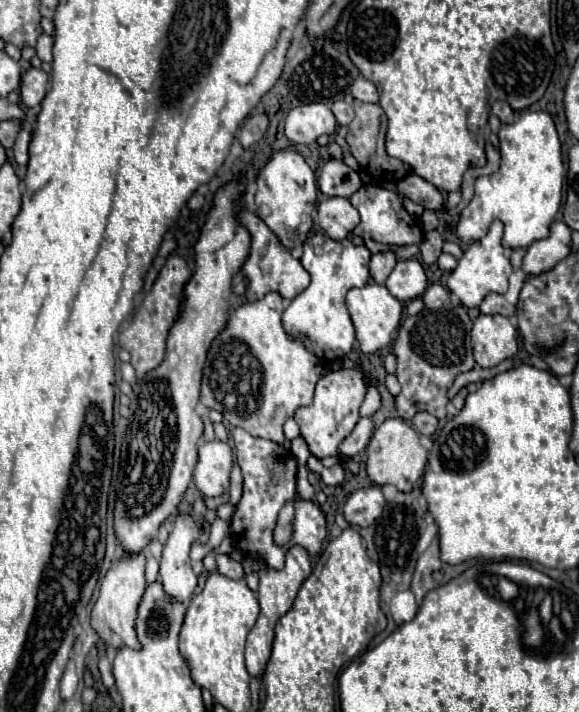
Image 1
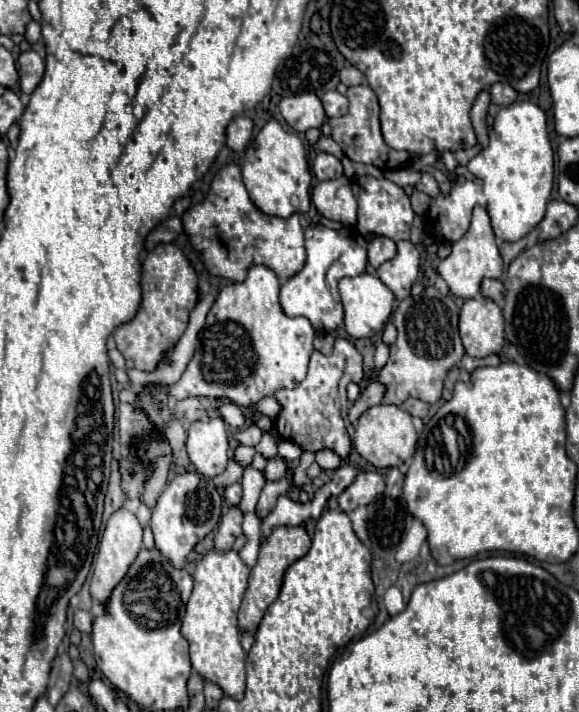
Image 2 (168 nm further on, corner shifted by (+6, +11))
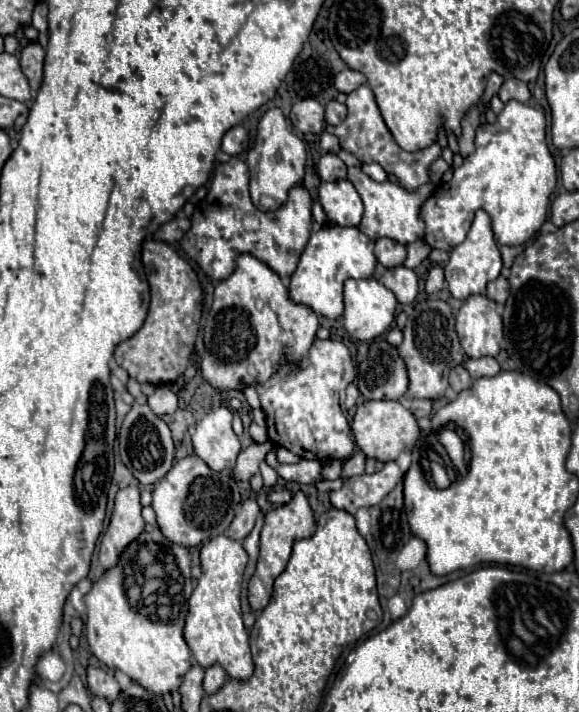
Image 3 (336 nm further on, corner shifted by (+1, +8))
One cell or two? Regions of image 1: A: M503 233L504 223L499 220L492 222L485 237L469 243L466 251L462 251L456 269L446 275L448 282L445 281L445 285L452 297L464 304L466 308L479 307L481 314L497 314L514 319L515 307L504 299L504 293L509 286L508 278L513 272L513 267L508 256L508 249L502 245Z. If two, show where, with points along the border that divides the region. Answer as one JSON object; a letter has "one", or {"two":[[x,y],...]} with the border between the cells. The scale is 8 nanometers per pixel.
{"A":{"two":[[503,296],[498,292],[490,292],[481,301],[479,306]]}}

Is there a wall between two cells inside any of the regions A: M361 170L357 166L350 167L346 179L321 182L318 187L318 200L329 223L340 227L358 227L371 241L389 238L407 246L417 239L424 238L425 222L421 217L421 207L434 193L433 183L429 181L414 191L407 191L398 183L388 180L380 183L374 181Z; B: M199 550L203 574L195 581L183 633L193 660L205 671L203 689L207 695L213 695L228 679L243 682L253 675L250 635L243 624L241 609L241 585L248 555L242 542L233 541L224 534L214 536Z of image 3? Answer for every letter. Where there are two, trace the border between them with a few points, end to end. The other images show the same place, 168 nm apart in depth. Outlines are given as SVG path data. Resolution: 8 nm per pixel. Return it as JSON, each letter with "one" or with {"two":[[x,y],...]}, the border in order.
{"A":{"two":[[347,178],[363,205],[363,212],[358,226]]},"B":{"two":[[203,669],[212,664],[217,664],[228,678]]}}

